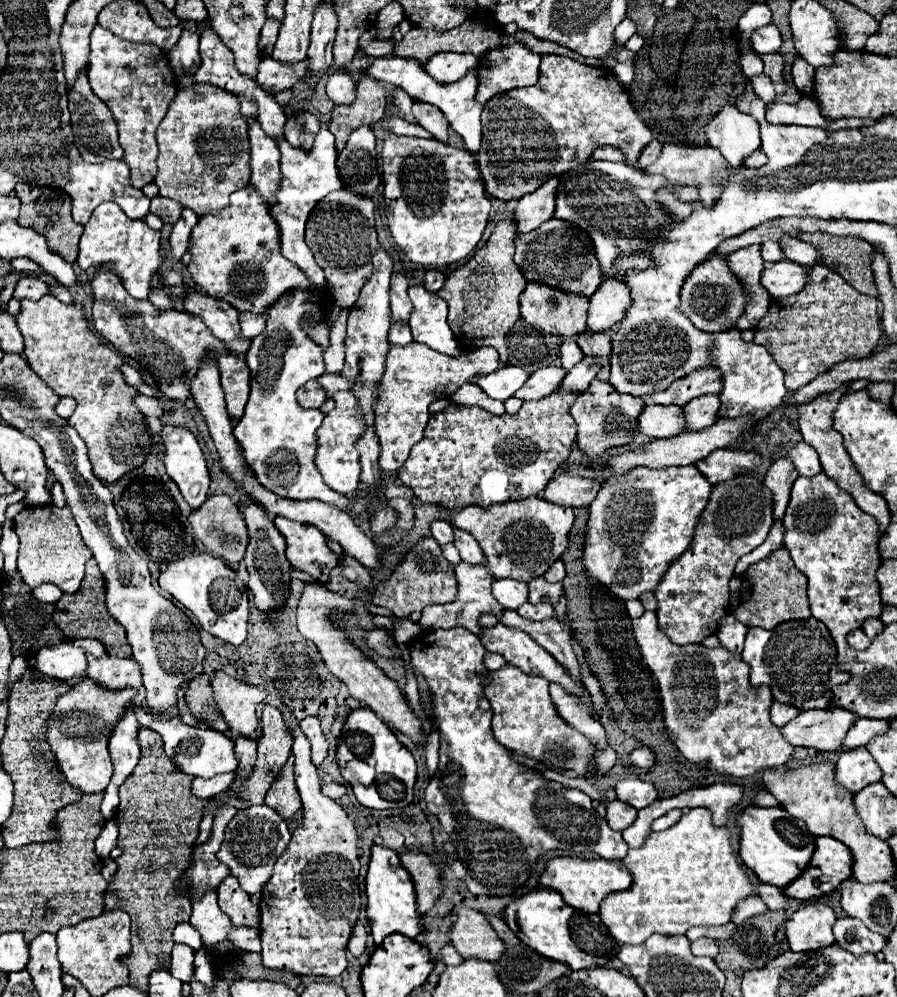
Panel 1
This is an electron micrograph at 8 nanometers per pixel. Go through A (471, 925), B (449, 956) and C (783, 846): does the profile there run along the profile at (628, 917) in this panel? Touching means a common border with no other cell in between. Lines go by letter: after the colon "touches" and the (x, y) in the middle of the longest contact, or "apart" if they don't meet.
A: apart
B: apart
C: touches (743, 863)

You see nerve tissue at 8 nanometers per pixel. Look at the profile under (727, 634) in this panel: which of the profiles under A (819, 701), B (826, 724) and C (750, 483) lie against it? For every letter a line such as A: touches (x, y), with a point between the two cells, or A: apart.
A: touches (744, 640)
B: apart
C: touches (719, 622)

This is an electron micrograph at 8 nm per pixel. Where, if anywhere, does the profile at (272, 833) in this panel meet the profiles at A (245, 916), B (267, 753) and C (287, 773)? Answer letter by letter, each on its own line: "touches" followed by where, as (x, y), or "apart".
A: touches (239, 884)
B: touches (256, 804)
C: touches (276, 811)

